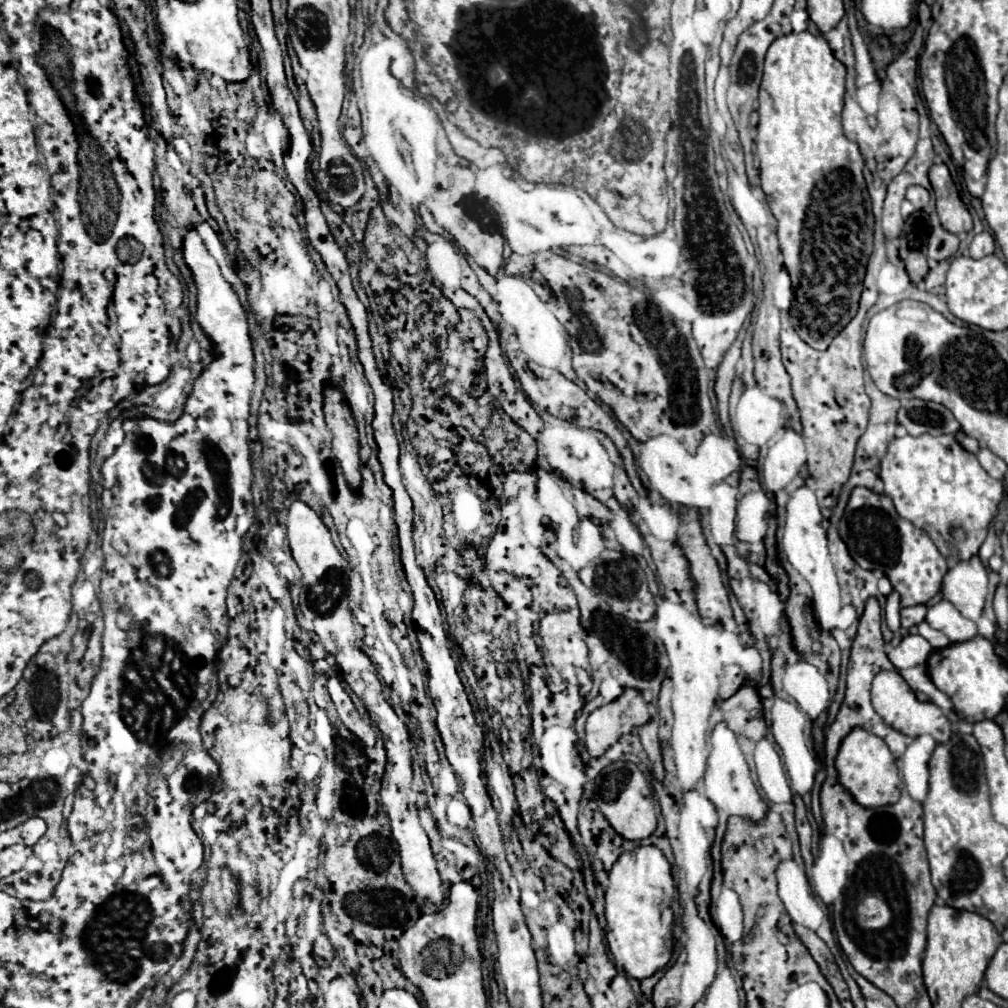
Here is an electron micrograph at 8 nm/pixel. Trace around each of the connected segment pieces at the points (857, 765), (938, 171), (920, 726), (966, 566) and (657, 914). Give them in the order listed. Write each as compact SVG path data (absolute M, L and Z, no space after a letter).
M854 728L853 736L847 736L835 766L839 770L839 782L851 792L851 796L867 806L867 808L879 808L885 804L893 804L899 800L899 770L891 758L891 752L887 744L881 738L863 730L863 728Z
M945 164L931 166L929 180L937 196L937 214L941 218L943 228L953 234L963 232L963 214L967 212L967 208L957 194L949 168Z
M881 670L875 675L871 685L871 702L875 712L889 726L893 726L895 730L907 736L931 734L937 742L947 742L951 738L951 724L947 722L947 716L941 712L941 708L937 708L935 704L925 704L917 700L915 692L895 670Z
M979 556L955 564L941 582L943 598L949 600L965 618L977 620L987 596L987 570Z
M639 846L631 852L623 852L611 868L609 886L605 890L605 918L609 930L607 944L615 958L615 966L623 968L629 978L649 978L671 960L669 938L673 938L671 903L674 897L671 866L657 846Z

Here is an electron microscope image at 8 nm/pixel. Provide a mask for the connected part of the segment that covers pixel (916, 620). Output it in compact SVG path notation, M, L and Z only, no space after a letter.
M915 604L915 606L903 608L901 610L901 626L903 628L911 628L911 626L921 624L925 620L925 614L927 614L927 606L925 604Z

